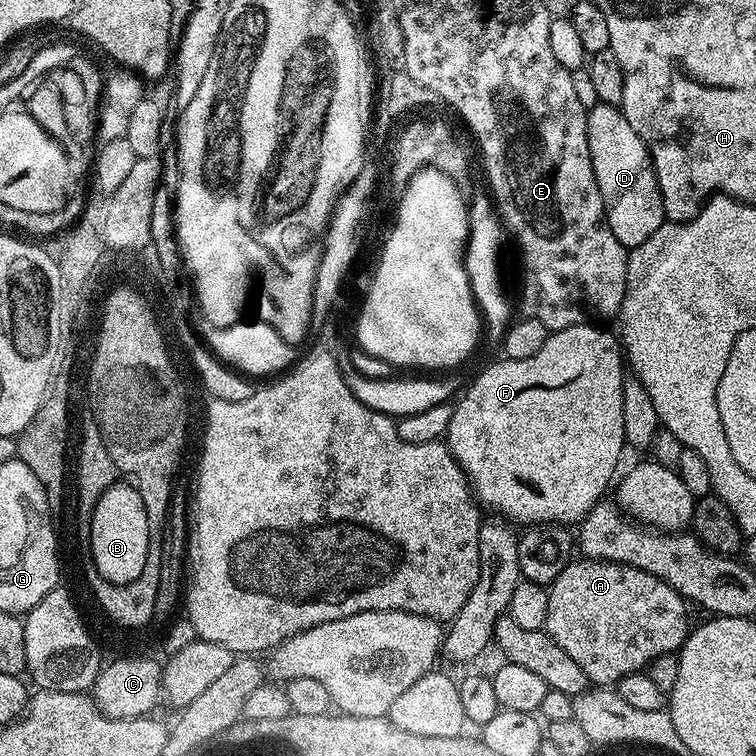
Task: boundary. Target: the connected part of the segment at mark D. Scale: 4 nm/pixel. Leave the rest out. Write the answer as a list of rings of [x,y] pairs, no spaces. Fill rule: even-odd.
[[[598,103],[588,109],[588,145],[594,178],[604,199],[604,211],[614,238],[629,250],[642,246],[642,242],[647,242],[665,225],[662,198],[650,158],[617,105]]]

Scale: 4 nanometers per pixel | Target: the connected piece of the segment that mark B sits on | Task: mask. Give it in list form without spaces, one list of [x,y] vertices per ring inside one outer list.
[[[126,482],[112,484],[98,498],[92,511],[92,525],[88,545],[92,551],[92,560],[98,573],[106,582],[112,584],[129,584],[142,574],[148,557],[148,543],[154,534],[146,518],[146,506],[142,506],[142,498],[134,486]]]

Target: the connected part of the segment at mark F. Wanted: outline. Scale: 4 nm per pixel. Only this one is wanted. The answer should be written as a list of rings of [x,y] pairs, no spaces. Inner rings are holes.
[[[595,323],[566,326],[562,330],[551,333],[546,338],[542,350],[538,350],[538,354],[517,360],[500,358],[497,364],[490,365],[469,388],[467,385],[463,389],[462,395],[459,397],[460,405],[457,403],[452,410],[446,443],[448,449],[452,451],[452,456],[458,461],[460,468],[467,476],[477,501],[485,509],[493,508],[496,511],[493,513],[503,514],[509,521],[520,526],[533,524],[576,526],[583,521],[595,504],[599,504],[601,500],[605,499],[607,492],[604,491],[607,490],[612,475],[614,475],[613,480],[617,475],[616,467],[620,464],[620,455],[626,452],[624,431],[622,430],[622,390],[626,379],[626,373],[624,373],[624,368],[626,372],[626,357],[619,339],[613,333],[611,336],[604,328],[607,327],[597,326]]]

